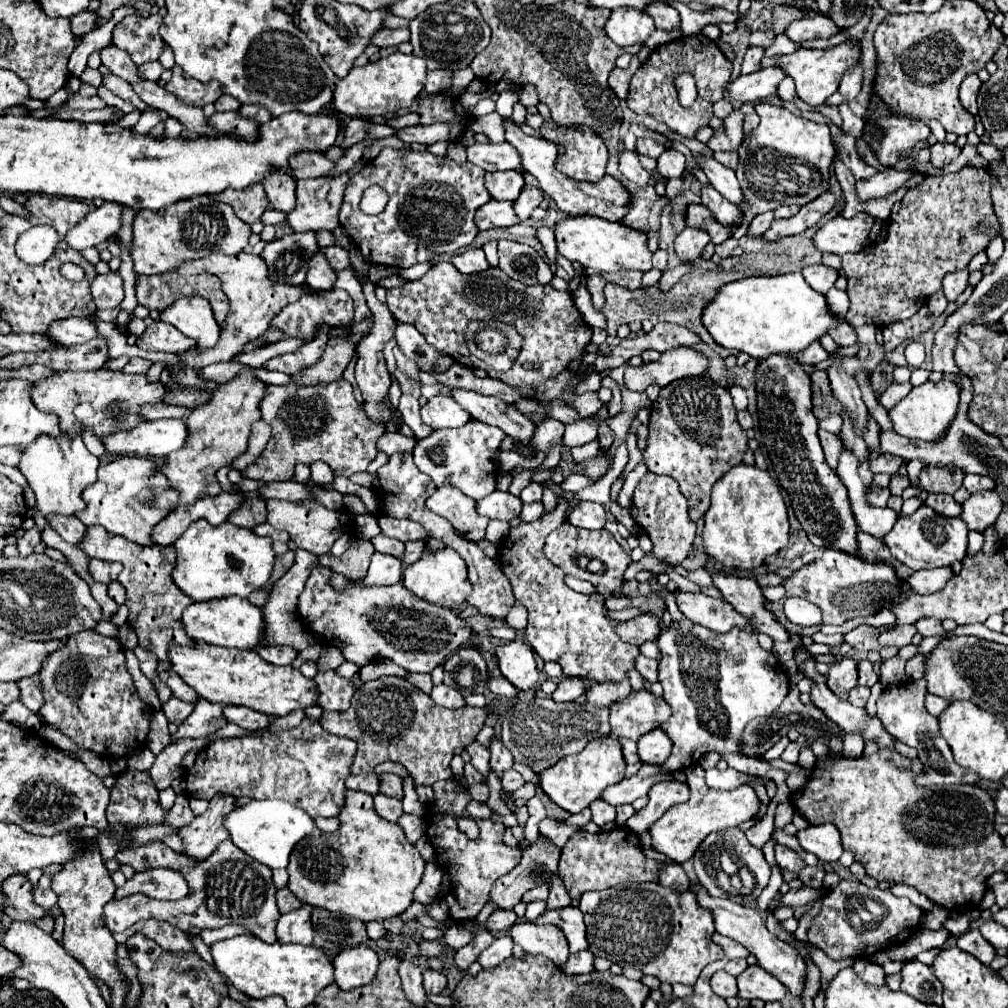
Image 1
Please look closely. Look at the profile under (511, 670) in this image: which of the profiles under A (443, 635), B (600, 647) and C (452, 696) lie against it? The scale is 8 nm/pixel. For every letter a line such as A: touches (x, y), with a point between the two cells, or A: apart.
A: apart
B: touches (529, 645)
C: apart

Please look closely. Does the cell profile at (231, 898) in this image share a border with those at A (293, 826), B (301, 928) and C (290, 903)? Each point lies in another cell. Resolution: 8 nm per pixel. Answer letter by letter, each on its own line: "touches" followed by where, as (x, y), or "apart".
A: touches (249, 855)
B: touches (276, 926)
C: touches (276, 902)

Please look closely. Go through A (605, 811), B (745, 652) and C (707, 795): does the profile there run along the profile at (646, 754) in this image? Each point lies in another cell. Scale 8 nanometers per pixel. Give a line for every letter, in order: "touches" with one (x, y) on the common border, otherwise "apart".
A: apart
B: touches (672, 744)
C: apart

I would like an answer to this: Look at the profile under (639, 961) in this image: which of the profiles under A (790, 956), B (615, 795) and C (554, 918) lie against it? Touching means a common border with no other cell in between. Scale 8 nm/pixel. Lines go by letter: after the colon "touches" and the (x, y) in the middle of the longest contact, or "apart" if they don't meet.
A: touches (704, 909)
B: apart
C: touches (585, 926)

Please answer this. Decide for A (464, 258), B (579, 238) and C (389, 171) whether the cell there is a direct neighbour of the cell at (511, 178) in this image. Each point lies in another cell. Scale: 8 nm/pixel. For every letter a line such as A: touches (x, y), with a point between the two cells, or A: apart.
A: apart
B: apart
C: touches (487, 188)

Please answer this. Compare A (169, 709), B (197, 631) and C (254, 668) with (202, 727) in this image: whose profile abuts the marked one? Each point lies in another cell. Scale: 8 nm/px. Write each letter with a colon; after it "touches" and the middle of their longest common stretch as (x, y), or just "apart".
A: touches (190, 714)
B: apart
C: touches (211, 701)

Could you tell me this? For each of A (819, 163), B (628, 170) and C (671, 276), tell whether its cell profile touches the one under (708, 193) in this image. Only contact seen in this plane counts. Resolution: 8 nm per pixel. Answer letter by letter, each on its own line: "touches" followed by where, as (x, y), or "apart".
A: touches (742, 218)
B: apart
C: apart

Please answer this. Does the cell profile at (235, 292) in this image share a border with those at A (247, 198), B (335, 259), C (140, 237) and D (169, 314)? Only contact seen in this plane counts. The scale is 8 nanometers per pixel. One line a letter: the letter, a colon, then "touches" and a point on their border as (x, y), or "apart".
A: apart
B: apart
C: touches (209, 254)
D: touches (212, 346)

